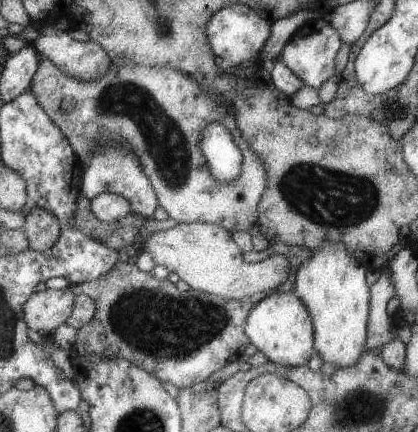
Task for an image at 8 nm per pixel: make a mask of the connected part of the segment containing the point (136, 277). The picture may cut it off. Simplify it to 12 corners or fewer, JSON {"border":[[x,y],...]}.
{"border":[[118,260],[70,284],[96,306],[73,350],[178,389],[250,343],[229,300]]}

